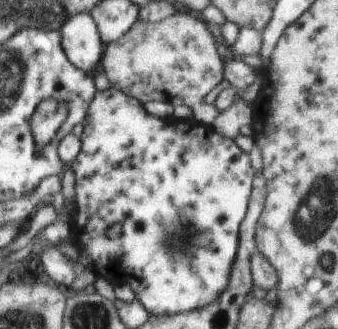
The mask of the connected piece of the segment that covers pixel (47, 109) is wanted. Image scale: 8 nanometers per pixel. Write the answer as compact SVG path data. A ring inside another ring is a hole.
M53 98L40 102L40 106L32 114L32 122L30 122L34 140L39 146L38 150L41 150L44 145L47 145L55 137L67 115L66 102L58 102Z

